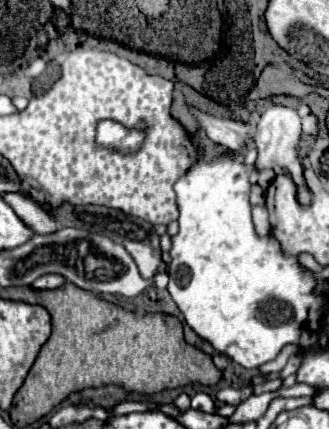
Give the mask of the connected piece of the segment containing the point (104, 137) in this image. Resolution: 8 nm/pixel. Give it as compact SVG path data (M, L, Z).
M99 120L95 142L99 148L107 148L121 154L135 154L143 146L145 130L127 128L115 120Z

